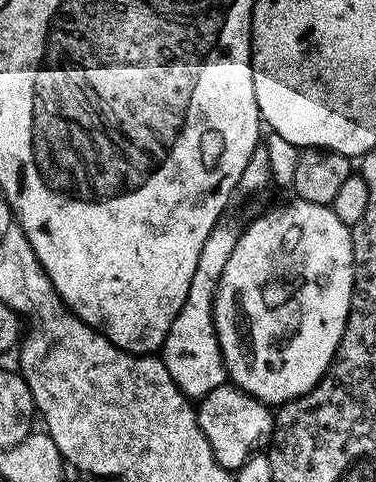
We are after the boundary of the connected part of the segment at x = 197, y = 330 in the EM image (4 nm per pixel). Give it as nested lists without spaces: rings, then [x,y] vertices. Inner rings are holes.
[[[221,220],[209,232],[205,239],[205,245],[201,247],[201,256],[197,260],[197,268],[193,271],[193,280],[189,283],[189,296],[185,296],[185,304],[181,304],[181,312],[177,312],[177,320],[173,320],[173,328],[169,328],[169,336],[165,336],[161,357],[169,376],[175,378],[175,383],[180,392],[185,394],[191,400],[203,398],[213,388],[224,385],[228,381],[227,365],[223,363],[223,353],[219,337],[215,331],[215,321],[213,320],[213,304],[215,303],[215,293],[217,284],[221,280],[221,272],[225,272],[225,264],[229,264],[229,256],[233,256],[233,248],[237,244],[240,231],[234,230],[227,223],[227,220]]]

